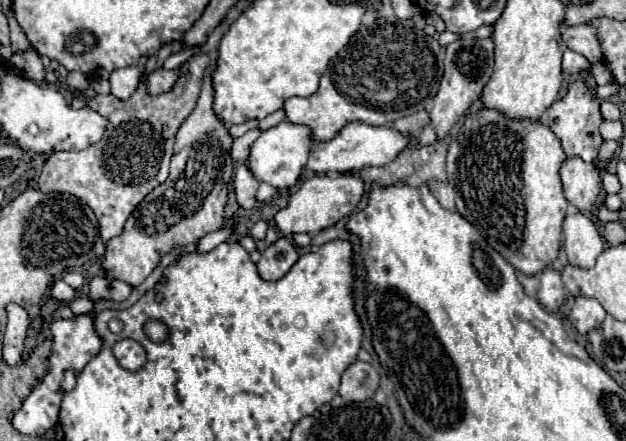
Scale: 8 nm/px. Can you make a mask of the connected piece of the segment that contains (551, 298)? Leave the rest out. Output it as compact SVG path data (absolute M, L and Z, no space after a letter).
M548 267L542 271L542 279L540 279L540 291L538 291L538 301L550 309L550 311L558 311L560 305L564 303L564 295L566 289L562 285L562 277L560 271Z

